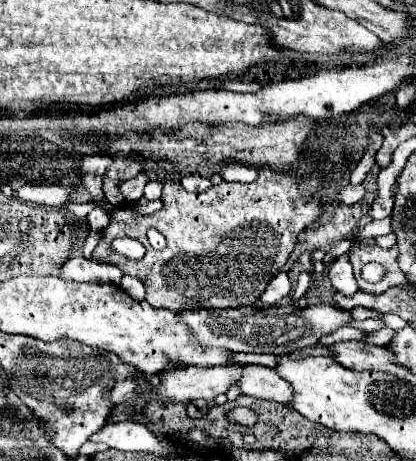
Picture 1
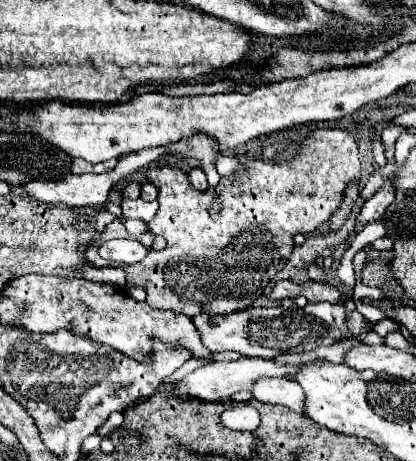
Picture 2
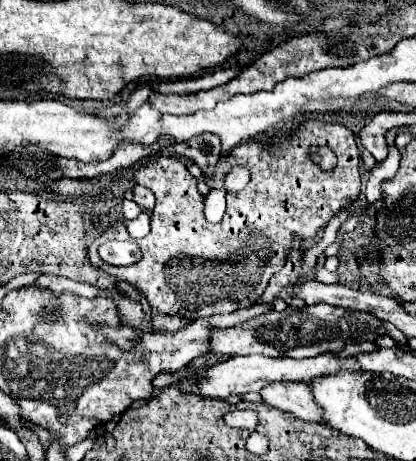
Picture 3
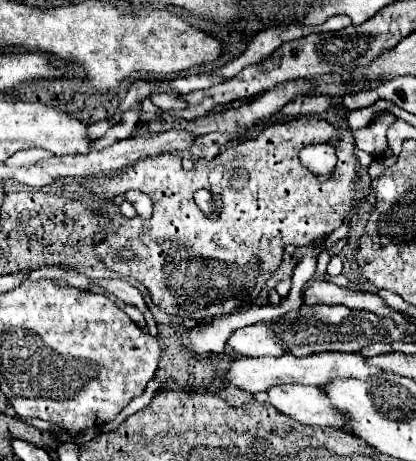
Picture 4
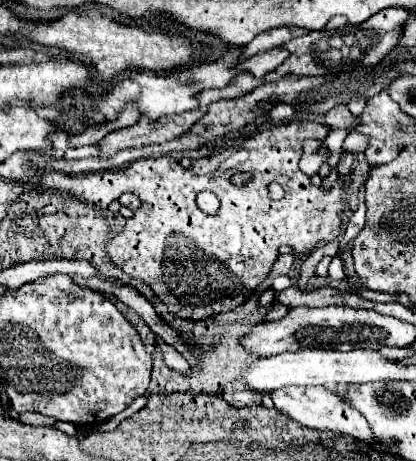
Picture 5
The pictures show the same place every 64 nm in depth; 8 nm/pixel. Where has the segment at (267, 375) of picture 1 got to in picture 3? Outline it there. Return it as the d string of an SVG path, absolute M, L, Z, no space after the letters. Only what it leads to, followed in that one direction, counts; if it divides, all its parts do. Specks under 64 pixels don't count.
M276 382L268 384L262 392L262 400L274 408L294 414L306 422L322 422L322 408L314 402L312 388L304 382Z

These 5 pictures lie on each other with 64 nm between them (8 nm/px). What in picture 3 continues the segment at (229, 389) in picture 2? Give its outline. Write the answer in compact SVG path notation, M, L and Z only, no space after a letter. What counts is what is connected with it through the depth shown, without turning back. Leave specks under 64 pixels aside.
M320 354L316 358L304 358L304 360L294 360L294 358L268 358L268 356L236 356L230 358L226 362L220 362L208 370L204 370L198 378L198 388L202 392L202 396L208 398L218 398L224 400L230 396L230 392L234 394L246 394L246 392L260 392L266 384L282 380L282 382L308 382L320 376L328 376L340 370L348 370L348 372L362 372L360 364L356 362L356 358L348 356L348 358L340 358L336 354Z

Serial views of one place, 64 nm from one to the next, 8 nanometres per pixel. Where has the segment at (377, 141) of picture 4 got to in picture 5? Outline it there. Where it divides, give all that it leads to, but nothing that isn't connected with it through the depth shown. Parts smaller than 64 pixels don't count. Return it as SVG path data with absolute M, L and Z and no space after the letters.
M350 132L344 140L344 146L340 152L350 152L350 154L358 154L358 152L364 152L364 148L368 146L368 140L364 140L364 136L360 136L358 132Z

